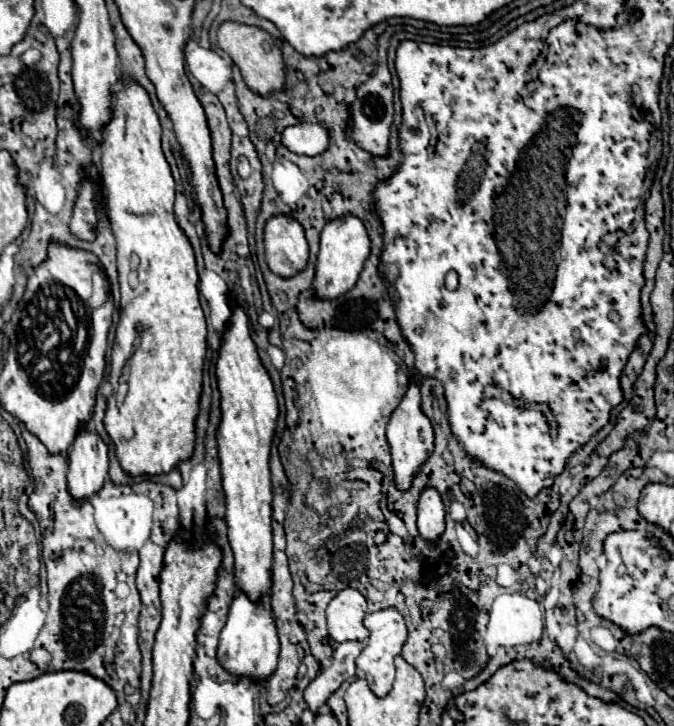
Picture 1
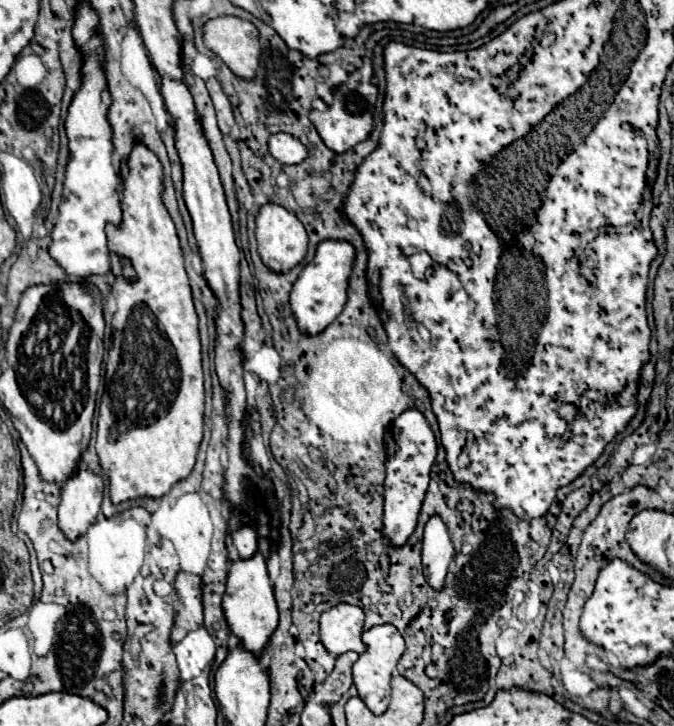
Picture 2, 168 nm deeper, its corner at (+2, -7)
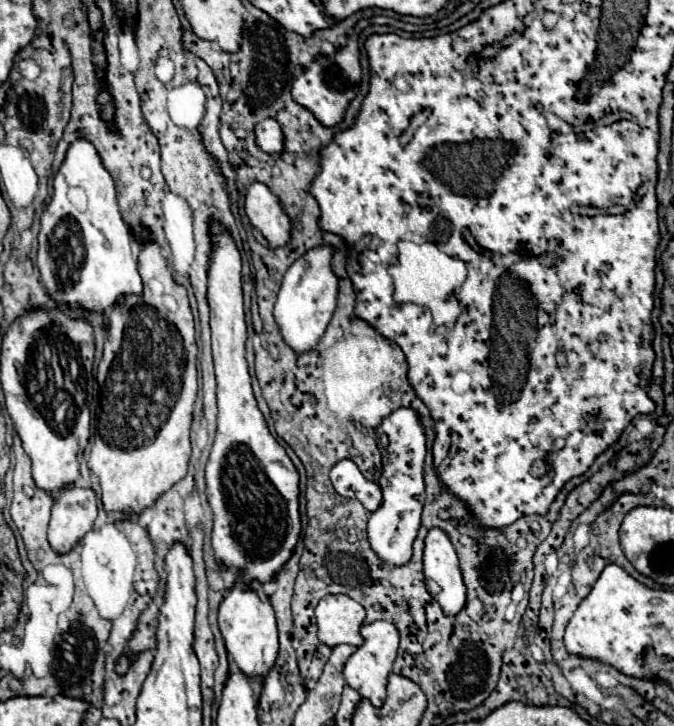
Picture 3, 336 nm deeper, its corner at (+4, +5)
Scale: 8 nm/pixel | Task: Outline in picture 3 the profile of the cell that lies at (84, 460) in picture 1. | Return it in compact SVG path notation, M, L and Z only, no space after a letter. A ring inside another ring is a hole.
M65 486L55 498L47 540L57 554L67 554L93 528L97 498L91 488Z

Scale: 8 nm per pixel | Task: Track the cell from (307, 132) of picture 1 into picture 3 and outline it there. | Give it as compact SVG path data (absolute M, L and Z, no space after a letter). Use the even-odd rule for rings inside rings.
M267 118L255 126L255 142L267 154L277 154L283 150L283 132L277 120Z

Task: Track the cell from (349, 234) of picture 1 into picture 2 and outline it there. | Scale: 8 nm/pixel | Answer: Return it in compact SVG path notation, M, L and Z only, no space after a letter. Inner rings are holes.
M323 240L317 246L315 258L303 268L301 276L297 278L291 290L291 310L297 318L301 332L319 334L339 316L347 300L349 272L353 268L353 260L355 248L347 240Z

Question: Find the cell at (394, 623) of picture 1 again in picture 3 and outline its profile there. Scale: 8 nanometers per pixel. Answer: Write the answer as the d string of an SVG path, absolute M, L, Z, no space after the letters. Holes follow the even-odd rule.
M379 620L373 624L361 626L361 636L363 636L365 644L349 656L343 676L345 676L345 682L361 694L361 698L367 698L375 708L381 708L385 702L387 676L391 674L391 668L393 668L393 662L397 656L397 648L399 648L399 632L391 622Z

